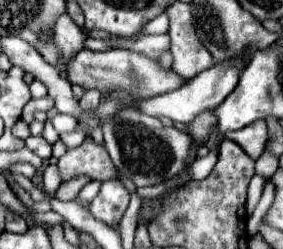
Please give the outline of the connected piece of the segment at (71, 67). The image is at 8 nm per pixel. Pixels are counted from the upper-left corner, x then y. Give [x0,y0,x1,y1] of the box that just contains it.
[68,49,184,97]

